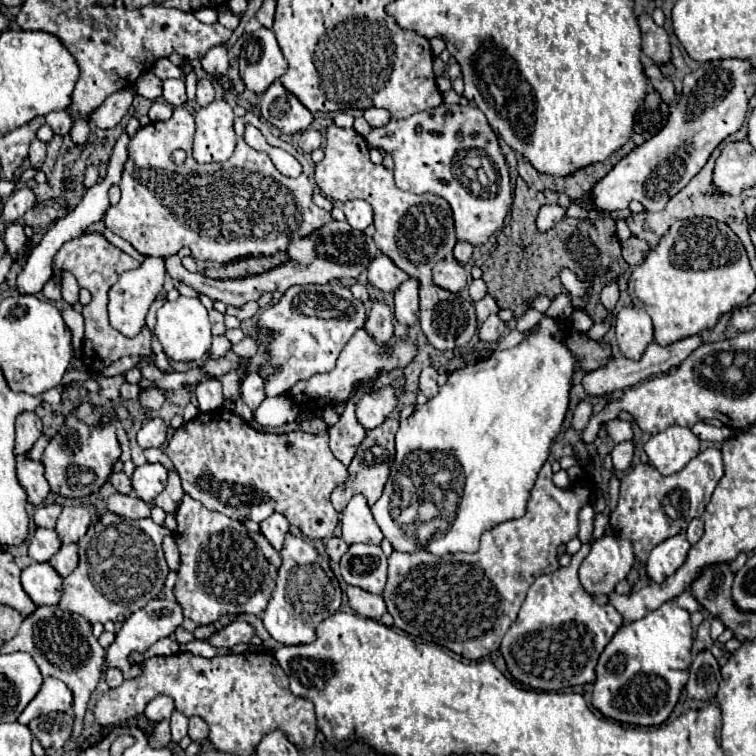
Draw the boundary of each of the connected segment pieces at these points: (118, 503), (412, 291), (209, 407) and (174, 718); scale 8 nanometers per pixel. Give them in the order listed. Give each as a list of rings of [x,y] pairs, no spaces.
[[[113,493],[109,497],[107,507],[111,513],[125,517],[125,519],[143,519],[143,517],[149,517],[151,513],[145,501],[141,501],[135,495],[121,495],[121,493]]]
[[[407,279],[397,291],[395,291],[395,319],[403,325],[415,325],[419,315],[419,281]]]
[[[205,379],[195,385],[195,397],[199,401],[201,411],[215,411],[223,407],[223,393],[221,383],[217,379]]]
[[[173,711],[171,715],[171,735],[175,743],[179,743],[187,735],[187,717],[181,715],[179,711]]]

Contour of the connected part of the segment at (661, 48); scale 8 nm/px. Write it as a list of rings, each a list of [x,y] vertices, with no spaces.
[[[643,13],[639,15],[639,27],[641,27],[641,39],[643,39],[643,53],[655,63],[667,63],[671,59],[671,45],[669,45],[669,37],[665,33],[663,27],[655,25],[651,15]]]

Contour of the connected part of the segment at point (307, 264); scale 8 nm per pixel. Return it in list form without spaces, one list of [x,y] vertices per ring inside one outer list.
[[[329,221],[307,237],[291,239],[287,247],[287,255],[289,255],[289,261],[265,273],[247,275],[239,279],[211,279],[201,273],[191,273],[181,265],[181,259],[177,255],[171,255],[165,259],[165,269],[175,281],[181,281],[193,287],[195,291],[207,295],[213,301],[217,299],[217,301],[223,301],[225,305],[243,307],[249,301],[257,301],[263,293],[273,293],[273,291],[285,293],[293,285],[309,285],[309,283],[319,285],[341,277],[357,277],[377,257],[377,245],[373,237],[367,237],[363,231],[353,231],[347,221]]]

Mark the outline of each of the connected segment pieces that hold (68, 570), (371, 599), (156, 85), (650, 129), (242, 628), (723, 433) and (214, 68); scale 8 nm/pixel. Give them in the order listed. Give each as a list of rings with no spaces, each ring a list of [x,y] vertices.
[[[75,543],[63,545],[63,547],[57,551],[57,555],[53,555],[53,559],[49,559],[49,565],[51,565],[63,579],[75,571],[77,563],[79,563],[79,557],[77,557],[77,545],[75,545]]]
[[[349,587],[347,589],[347,597],[349,597],[349,607],[367,617],[367,619],[373,619],[373,621],[381,621],[381,615],[387,611],[385,607],[385,601],[381,595],[373,595],[373,593],[367,593],[359,587]]]
[[[145,71],[135,83],[135,91],[145,99],[155,101],[163,95],[163,81],[153,71]]]
[[[651,91],[647,93],[643,105],[635,113],[633,131],[643,135],[645,139],[651,139],[655,133],[659,133],[665,127],[667,117],[669,117],[669,107],[661,103],[661,97],[657,95],[657,91]]]
[[[233,621],[233,623],[225,625],[221,631],[213,633],[213,635],[207,639],[207,643],[209,643],[211,647],[217,647],[217,649],[219,649],[219,647],[231,649],[231,647],[237,645],[237,643],[249,643],[253,635],[255,635],[255,631],[253,631],[253,627],[251,627],[249,623]]]
[[[691,427],[691,431],[699,437],[699,439],[707,439],[707,441],[727,441],[733,431],[729,427],[721,427],[721,429],[713,429],[713,427]]]
[[[213,47],[213,51],[209,51],[209,55],[205,55],[205,59],[201,59],[201,65],[205,71],[209,71],[215,77],[225,75],[229,69],[227,49],[225,47]]]

